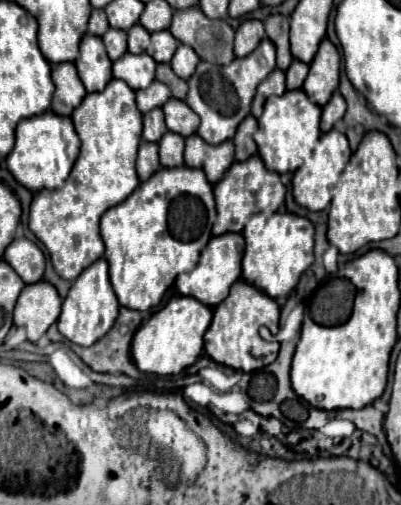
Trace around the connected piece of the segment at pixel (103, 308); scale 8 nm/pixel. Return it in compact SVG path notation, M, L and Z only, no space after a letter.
M97 259L73 281L69 295L63 301L57 327L59 327L59 333L71 343L91 347L91 343L99 341L113 327L117 315L119 315L119 301L109 281L109 265L105 259Z

